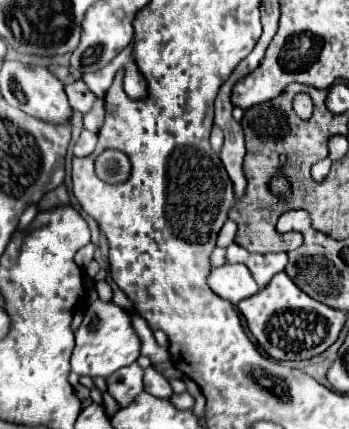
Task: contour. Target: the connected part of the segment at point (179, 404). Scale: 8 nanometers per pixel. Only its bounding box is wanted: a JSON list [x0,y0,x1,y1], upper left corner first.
[170,392,194,410]

